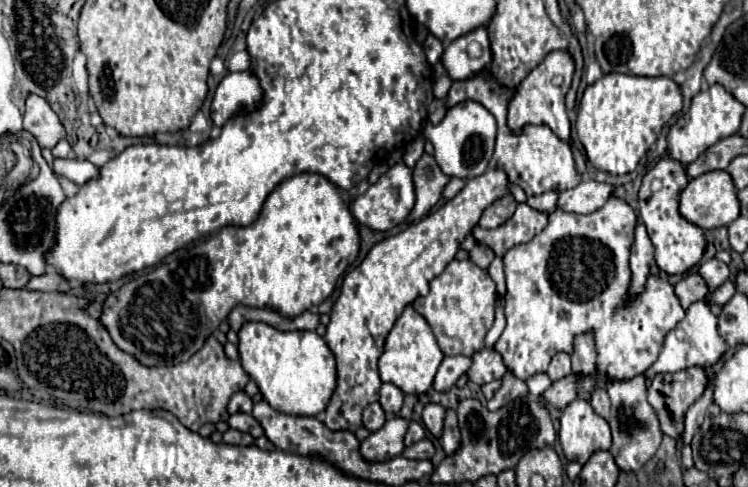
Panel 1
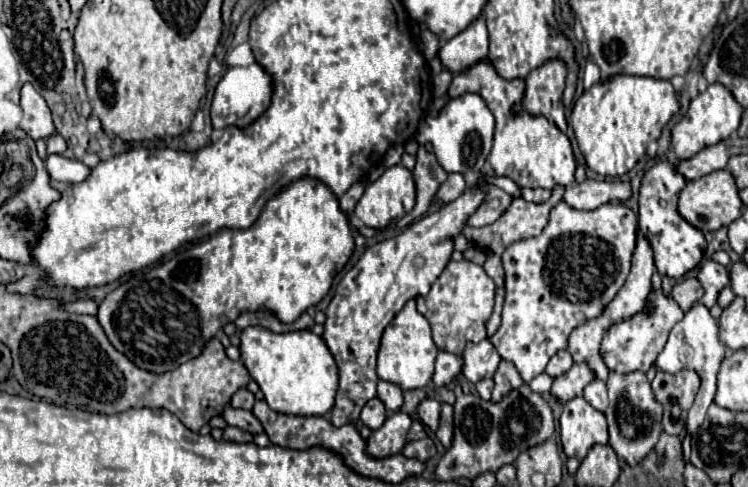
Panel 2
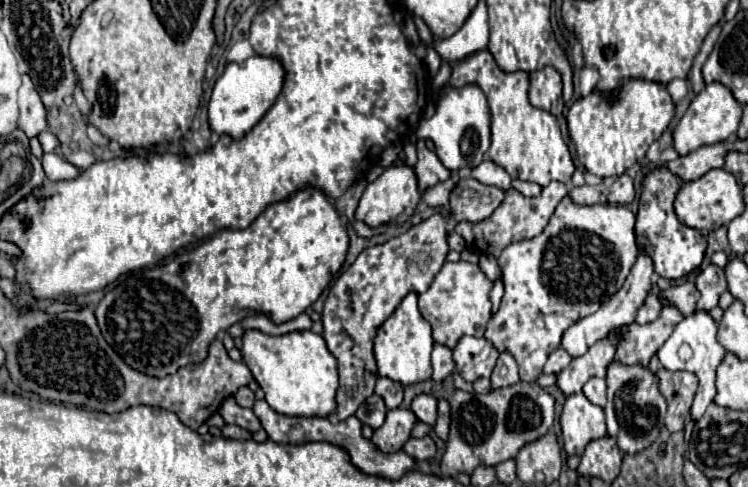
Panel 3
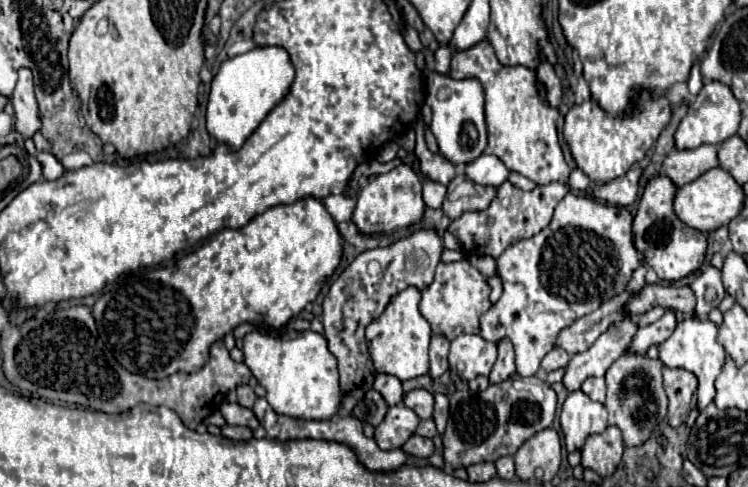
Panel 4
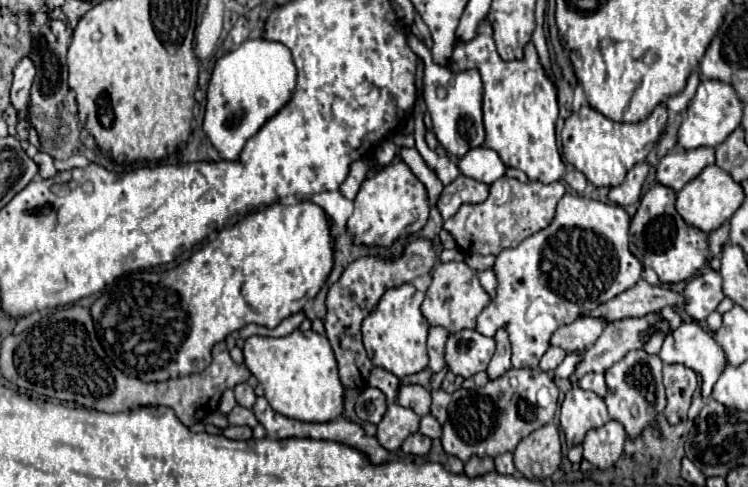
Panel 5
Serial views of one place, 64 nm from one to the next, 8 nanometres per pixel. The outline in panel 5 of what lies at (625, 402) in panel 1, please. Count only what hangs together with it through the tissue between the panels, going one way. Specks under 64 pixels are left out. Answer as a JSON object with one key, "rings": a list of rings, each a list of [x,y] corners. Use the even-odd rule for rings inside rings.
{"rings":[[[632,350],[628,352],[620,362],[610,366],[606,370],[606,406],[612,420],[618,420],[624,424],[626,434],[636,438],[642,434],[642,430],[654,420],[656,414],[664,412],[666,396],[662,386],[662,360],[656,354],[646,354],[644,350]]]}

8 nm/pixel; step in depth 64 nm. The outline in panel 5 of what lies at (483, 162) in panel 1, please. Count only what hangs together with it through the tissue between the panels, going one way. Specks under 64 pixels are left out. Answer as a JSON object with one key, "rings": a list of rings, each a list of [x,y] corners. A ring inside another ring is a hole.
{"rings":[[[410,33],[407,36],[411,50],[422,59],[424,63],[424,100],[428,112],[432,116],[434,134],[442,148],[460,158],[470,148],[484,144],[484,124],[482,124],[482,80],[476,70],[452,72],[448,66],[434,64],[430,50],[425,44]]]}

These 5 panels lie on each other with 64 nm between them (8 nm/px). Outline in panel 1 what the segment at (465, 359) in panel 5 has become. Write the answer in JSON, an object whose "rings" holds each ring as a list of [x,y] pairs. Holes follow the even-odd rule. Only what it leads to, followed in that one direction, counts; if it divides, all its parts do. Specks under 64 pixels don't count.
{"rings":[[[482,348],[480,352],[476,352],[476,356],[472,356],[472,366],[468,368],[466,376],[474,382],[474,384],[486,384],[494,380],[494,372],[492,372],[492,358],[498,358],[498,354],[494,352],[494,348]]]}

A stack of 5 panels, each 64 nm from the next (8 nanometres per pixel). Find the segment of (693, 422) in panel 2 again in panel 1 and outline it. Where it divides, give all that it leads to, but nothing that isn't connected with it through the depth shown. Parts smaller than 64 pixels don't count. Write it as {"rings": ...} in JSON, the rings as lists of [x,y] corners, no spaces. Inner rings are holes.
{"rings":[[[700,300],[700,302],[692,304],[686,310],[684,320],[680,320],[676,324],[676,328],[672,332],[668,332],[664,346],[662,346],[662,352],[660,352],[658,360],[646,372],[646,378],[656,376],[660,372],[678,372],[678,370],[684,370],[690,366],[710,368],[724,356],[726,350],[728,350],[728,346],[722,340],[722,336],[718,334],[718,318],[710,312],[710,306],[704,300]],[[708,384],[708,388],[704,390],[704,396],[700,396],[700,400],[696,400],[696,404],[692,404],[692,408],[688,408],[688,412],[686,412],[686,430],[682,434],[684,444],[690,444],[692,436],[700,428],[700,424],[704,420],[704,414],[708,410],[708,406],[712,404],[712,392],[714,392],[714,384]]]}

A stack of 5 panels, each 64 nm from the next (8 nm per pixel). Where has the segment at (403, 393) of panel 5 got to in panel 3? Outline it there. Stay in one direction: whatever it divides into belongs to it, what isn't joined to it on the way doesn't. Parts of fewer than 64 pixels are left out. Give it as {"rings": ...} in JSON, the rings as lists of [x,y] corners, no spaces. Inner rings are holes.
{"rings":[[[418,394],[412,404],[410,410],[418,416],[420,422],[426,422],[430,426],[436,424],[436,398],[430,394]]]}

